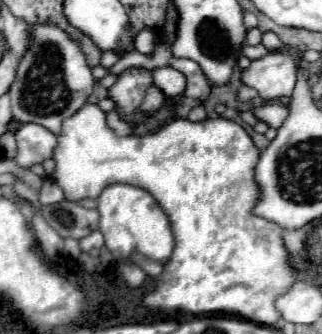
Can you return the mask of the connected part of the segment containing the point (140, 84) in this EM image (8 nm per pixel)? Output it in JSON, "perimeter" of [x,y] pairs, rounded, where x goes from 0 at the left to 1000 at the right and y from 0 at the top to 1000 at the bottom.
{"perimeter":[[[407,204],[407,210],[388,210],[370,234],[363,251],[345,257],[345,293],[370,311],[370,341],[413,365],[432,353],[432,311],[444,299],[444,281],[457,269],[457,257],[475,251],[475,234],[463,222],[463,210],[444,210],[444,204]]]}

